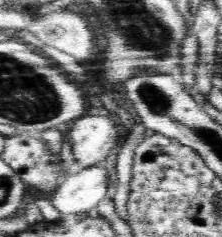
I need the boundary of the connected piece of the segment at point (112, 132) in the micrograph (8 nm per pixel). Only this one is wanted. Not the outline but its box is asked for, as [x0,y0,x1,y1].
[65,114,119,167]

